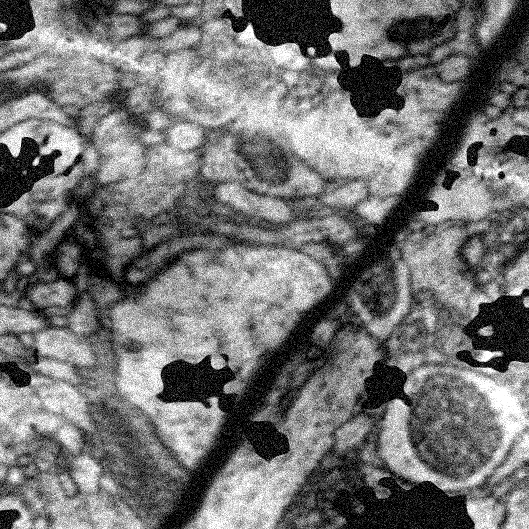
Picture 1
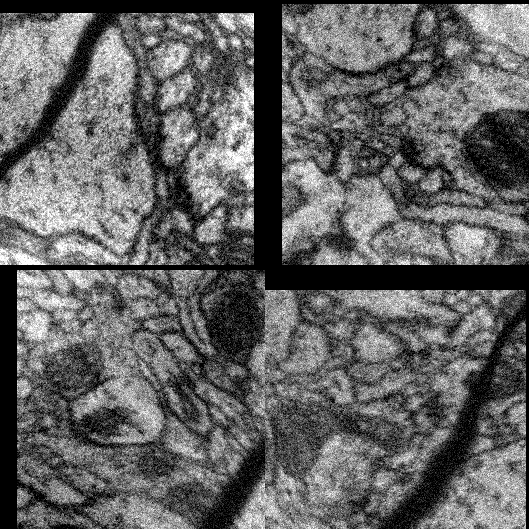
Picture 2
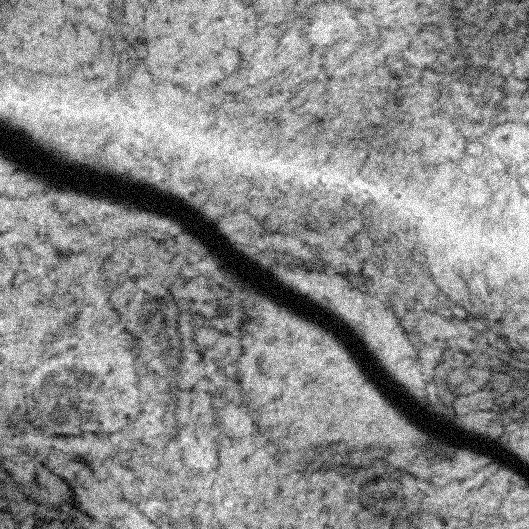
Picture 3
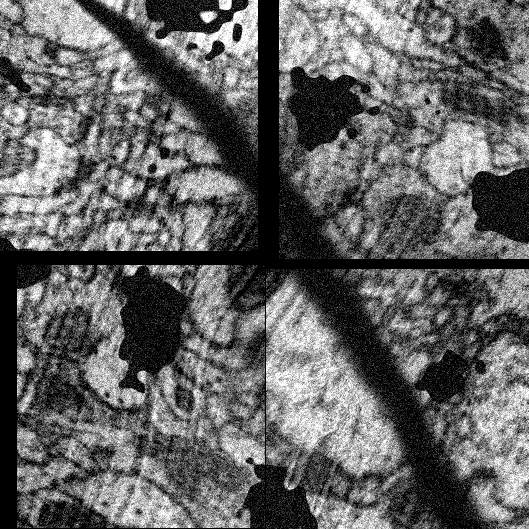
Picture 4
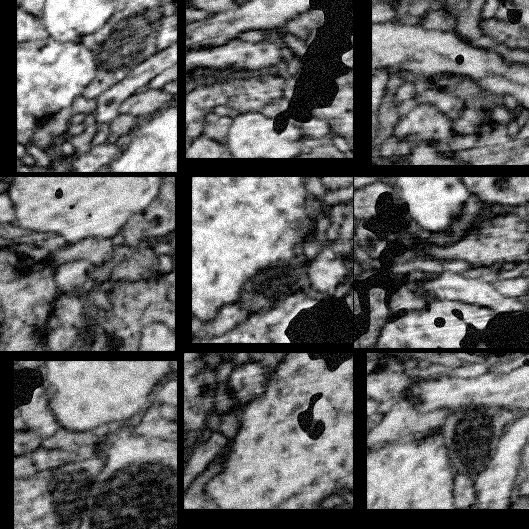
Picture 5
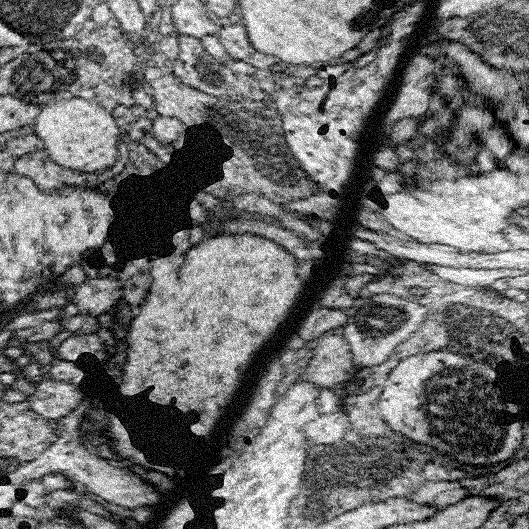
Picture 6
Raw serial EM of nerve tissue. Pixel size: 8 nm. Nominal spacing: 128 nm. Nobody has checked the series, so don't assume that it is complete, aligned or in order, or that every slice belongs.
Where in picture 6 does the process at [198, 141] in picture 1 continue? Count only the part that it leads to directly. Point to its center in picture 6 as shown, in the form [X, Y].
[167, 129]

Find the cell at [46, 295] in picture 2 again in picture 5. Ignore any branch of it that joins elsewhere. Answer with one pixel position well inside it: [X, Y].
[438, 21]

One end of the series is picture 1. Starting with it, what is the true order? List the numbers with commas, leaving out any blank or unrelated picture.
1, 6, 3, 2, 4, 5

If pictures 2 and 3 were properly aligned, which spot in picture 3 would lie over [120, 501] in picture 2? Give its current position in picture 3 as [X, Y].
[84, 487]

